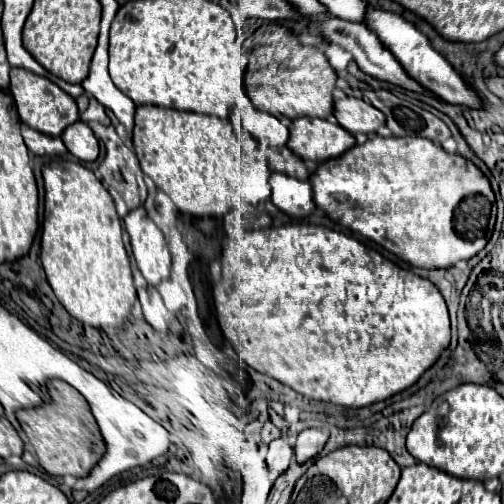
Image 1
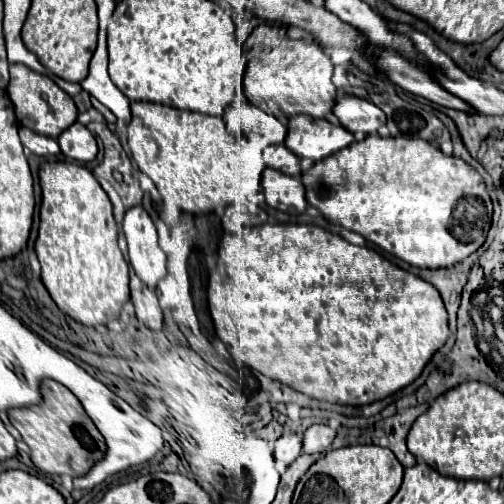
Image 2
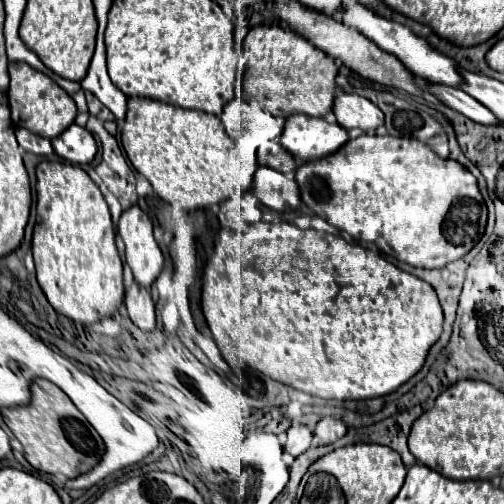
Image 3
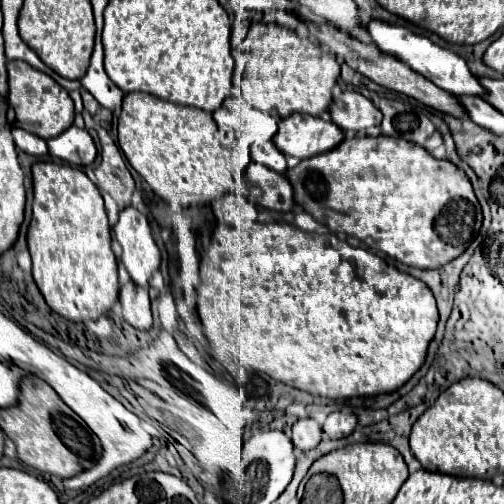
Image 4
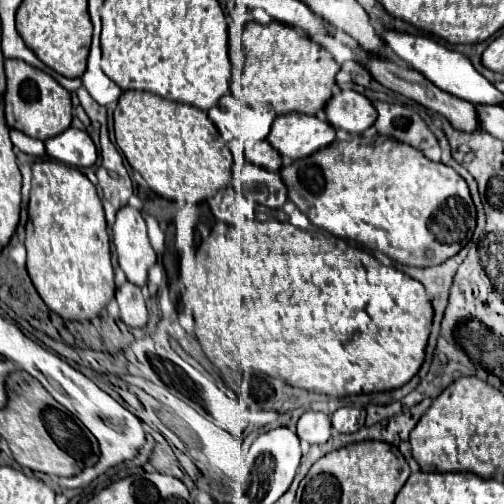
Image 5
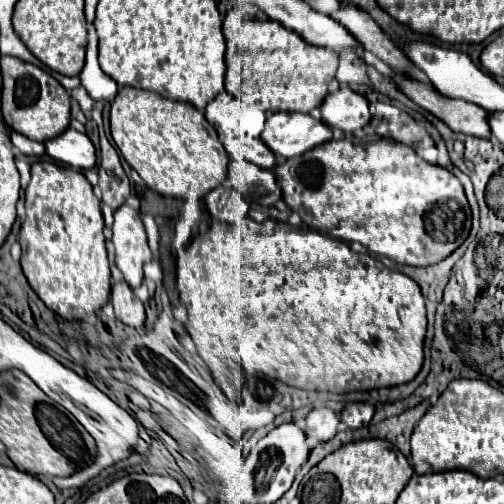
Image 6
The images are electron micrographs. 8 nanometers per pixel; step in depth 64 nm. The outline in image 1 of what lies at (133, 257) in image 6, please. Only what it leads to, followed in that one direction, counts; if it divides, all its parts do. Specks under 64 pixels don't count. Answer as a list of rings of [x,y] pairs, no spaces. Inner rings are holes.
[[[144,208],[132,210],[124,218],[124,226],[130,234],[132,254],[142,276],[152,286],[158,286],[160,282],[168,280],[172,270],[172,254],[168,250],[164,232],[148,218]]]

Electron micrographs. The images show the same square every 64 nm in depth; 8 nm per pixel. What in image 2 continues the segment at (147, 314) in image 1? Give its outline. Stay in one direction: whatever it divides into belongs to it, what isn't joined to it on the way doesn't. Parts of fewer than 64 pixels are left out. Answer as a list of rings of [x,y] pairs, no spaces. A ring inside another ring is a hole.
[[[132,286],[132,302],[136,306],[136,316],[140,322],[144,322],[150,330],[164,328],[164,314],[154,290],[150,290],[148,286]]]

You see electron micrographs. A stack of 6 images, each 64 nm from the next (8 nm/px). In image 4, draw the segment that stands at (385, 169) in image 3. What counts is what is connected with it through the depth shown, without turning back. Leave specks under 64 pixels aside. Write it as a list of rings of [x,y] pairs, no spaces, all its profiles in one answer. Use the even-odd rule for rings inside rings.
[[[356,136],[352,140],[344,140],[344,144],[336,146],[334,150],[326,152],[326,154],[320,154],[320,156],[314,156],[314,158],[308,158],[308,160],[302,160],[298,166],[290,168],[288,170],[288,180],[290,184],[294,186],[294,192],[296,192],[296,202],[308,212],[312,214],[318,222],[322,222],[324,226],[328,226],[330,230],[334,232],[342,232],[342,234],[348,234],[348,236],[354,236],[358,240],[362,240],[364,244],[368,244],[370,248],[374,250],[382,250],[384,254],[388,254],[390,258],[402,262],[402,264],[408,264],[408,266],[414,266],[414,268],[440,268],[444,264],[448,264],[448,260],[454,260],[456,256],[460,256],[468,246],[470,242],[478,236],[480,228],[482,228],[482,210],[480,210],[480,202],[474,194],[474,188],[472,188],[472,182],[470,178],[466,176],[466,172],[462,172],[456,164],[452,164],[450,160],[436,160],[434,156],[430,156],[420,144],[412,144],[408,140],[400,140],[400,138],[392,138],[392,136]]]

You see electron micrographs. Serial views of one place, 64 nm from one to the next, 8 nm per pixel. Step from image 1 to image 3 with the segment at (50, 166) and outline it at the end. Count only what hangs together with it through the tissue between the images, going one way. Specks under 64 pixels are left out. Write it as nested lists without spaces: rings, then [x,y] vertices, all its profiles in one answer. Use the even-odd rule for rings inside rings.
[[[40,162],[36,168],[36,190],[38,190],[38,220],[34,226],[32,254],[36,262],[38,284],[44,290],[48,302],[56,312],[68,316],[70,320],[90,326],[104,316],[114,316],[124,302],[124,264],[116,248],[116,232],[110,218],[110,208],[94,184],[94,180],[78,166],[66,162]]]

